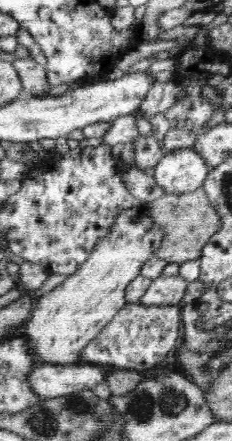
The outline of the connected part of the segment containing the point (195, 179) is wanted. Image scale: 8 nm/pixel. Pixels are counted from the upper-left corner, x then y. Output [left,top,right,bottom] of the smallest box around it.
[151,147,210,195]

